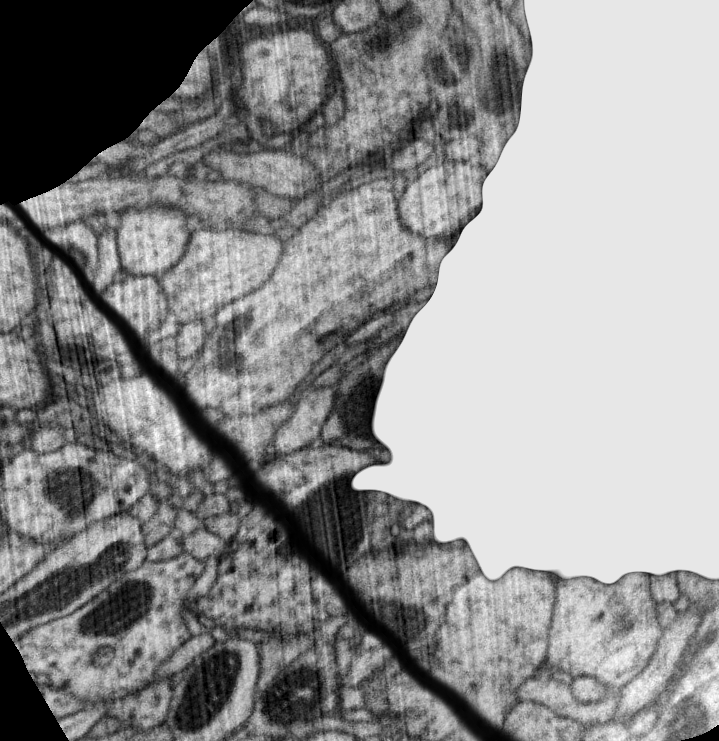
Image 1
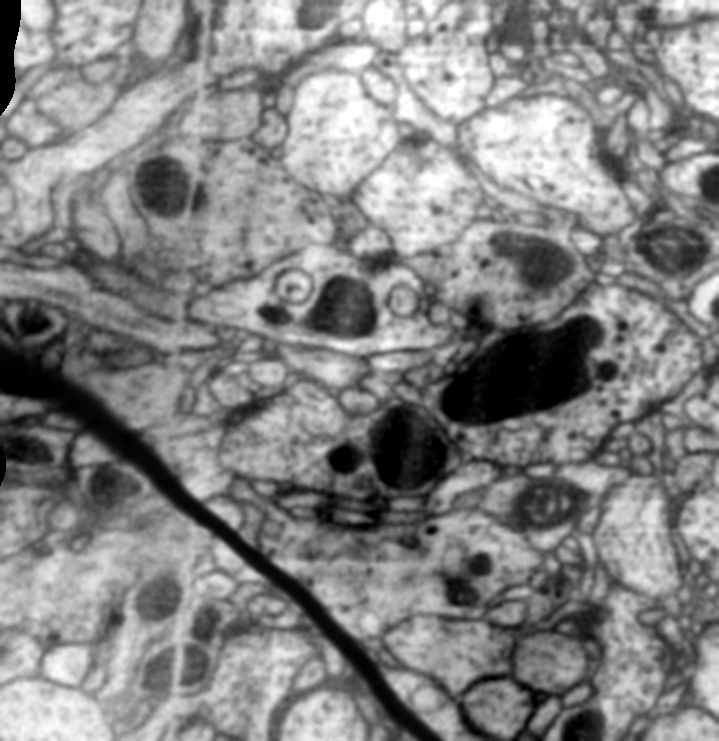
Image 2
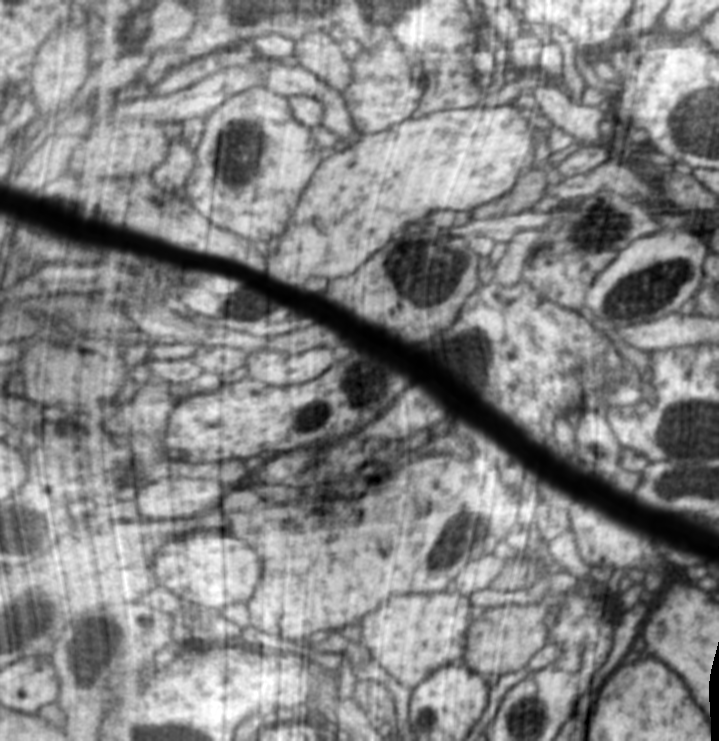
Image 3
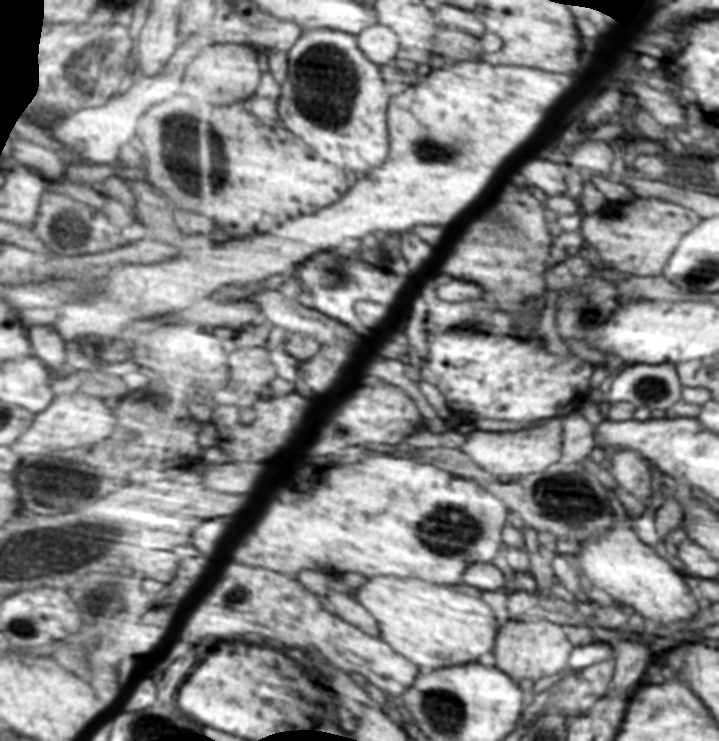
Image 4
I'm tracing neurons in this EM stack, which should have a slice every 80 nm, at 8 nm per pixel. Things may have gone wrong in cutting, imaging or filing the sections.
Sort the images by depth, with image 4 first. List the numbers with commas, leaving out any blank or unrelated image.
4, 3, 1, 2

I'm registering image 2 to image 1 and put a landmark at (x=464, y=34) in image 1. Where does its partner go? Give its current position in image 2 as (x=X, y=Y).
(x=150, y=683)

